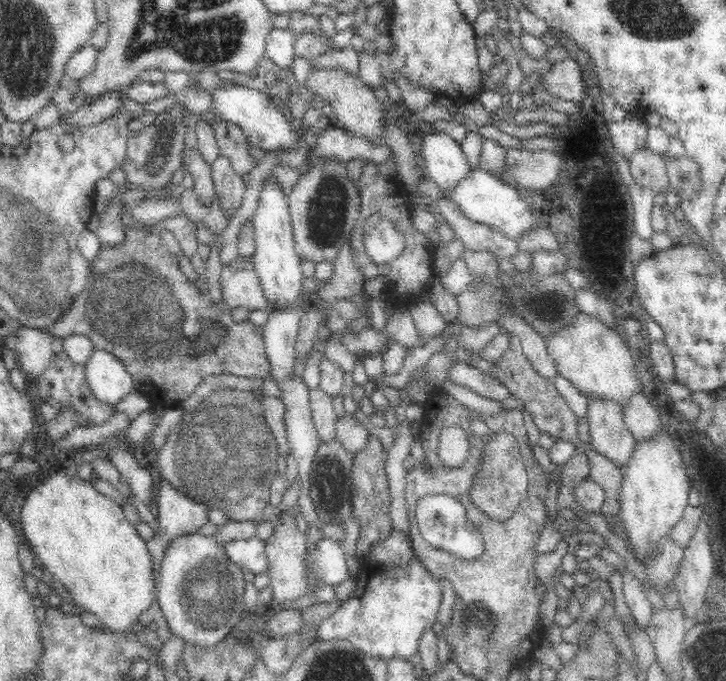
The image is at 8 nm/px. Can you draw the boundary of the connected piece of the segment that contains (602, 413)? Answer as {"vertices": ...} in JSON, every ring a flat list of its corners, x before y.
{"vertices":[[587,396,587,399,586,419,590,425,589,444,592,451,623,469,628,464,637,441,624,425,621,405,614,400,603,400,596,396]]}

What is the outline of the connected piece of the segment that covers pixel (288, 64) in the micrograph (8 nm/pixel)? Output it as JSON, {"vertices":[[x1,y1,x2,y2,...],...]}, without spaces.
{"vertices":[[273,27,266,38,265,57,268,58,278,69,284,71,293,69,295,35,290,29,278,29]]}

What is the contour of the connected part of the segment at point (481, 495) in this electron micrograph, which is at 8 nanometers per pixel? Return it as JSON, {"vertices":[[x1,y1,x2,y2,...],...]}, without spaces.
{"vertices":[[501,431,493,436,481,453,481,464,477,469,473,486,468,490,470,501,488,517,501,521,507,519,522,502,527,495,526,488,527,471,523,466,518,444,512,434]]}

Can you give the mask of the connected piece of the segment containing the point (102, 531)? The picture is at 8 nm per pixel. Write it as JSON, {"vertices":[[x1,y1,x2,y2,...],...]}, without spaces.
{"vertices":[[64,469,36,485,27,495,20,513,24,533,21,541,30,547,39,568,46,568,50,577,64,584,72,594,75,610,98,616,100,627,110,632,126,634,140,628,138,618,157,600,156,580,147,542,139,536,134,523,124,517,120,505]]}

